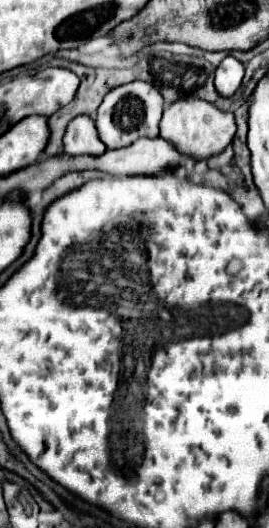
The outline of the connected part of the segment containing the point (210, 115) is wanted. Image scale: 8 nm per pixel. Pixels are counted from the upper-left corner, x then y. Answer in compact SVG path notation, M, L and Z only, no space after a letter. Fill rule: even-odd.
M189 99L189 101L181 101L177 105L173 103L163 111L159 137L173 143L173 147L177 147L181 153L185 153L193 159L207 159L211 155L221 153L233 141L235 131L237 131L237 127L235 127L233 113L215 109L211 103L201 101L201 99Z

